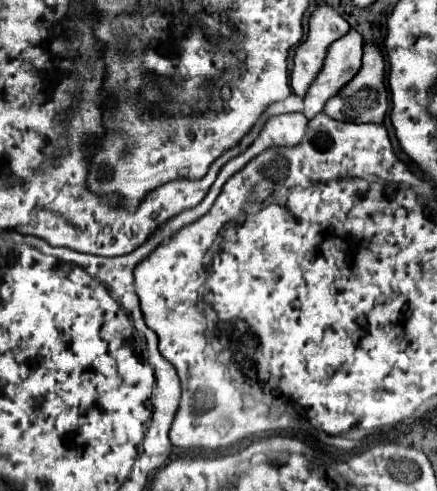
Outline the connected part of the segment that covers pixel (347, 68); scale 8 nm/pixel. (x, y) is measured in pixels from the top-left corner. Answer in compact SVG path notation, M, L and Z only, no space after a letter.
M352 28L330 46L322 72L318 72L314 84L310 84L304 96L304 114L308 120L314 118L324 108L328 98L332 98L360 70L362 44L364 38Z

